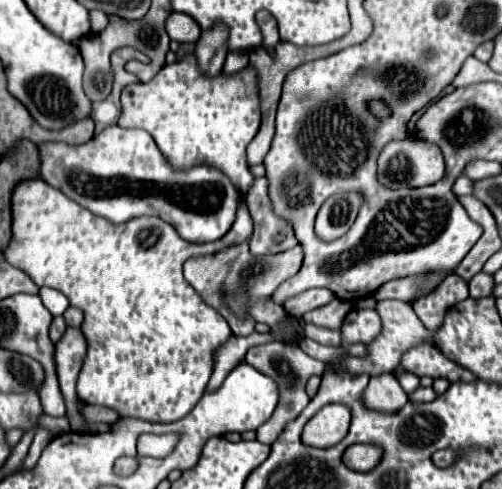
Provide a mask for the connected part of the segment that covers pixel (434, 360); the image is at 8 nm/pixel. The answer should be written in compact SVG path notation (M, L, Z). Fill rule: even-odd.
M420 344L412 350L408 350L402 356L400 366L404 370L416 374L418 378L422 378L422 376L446 378L450 384L454 380L474 380L474 376L468 370L450 362L446 356L442 356L442 352L438 348L432 348L430 344Z

